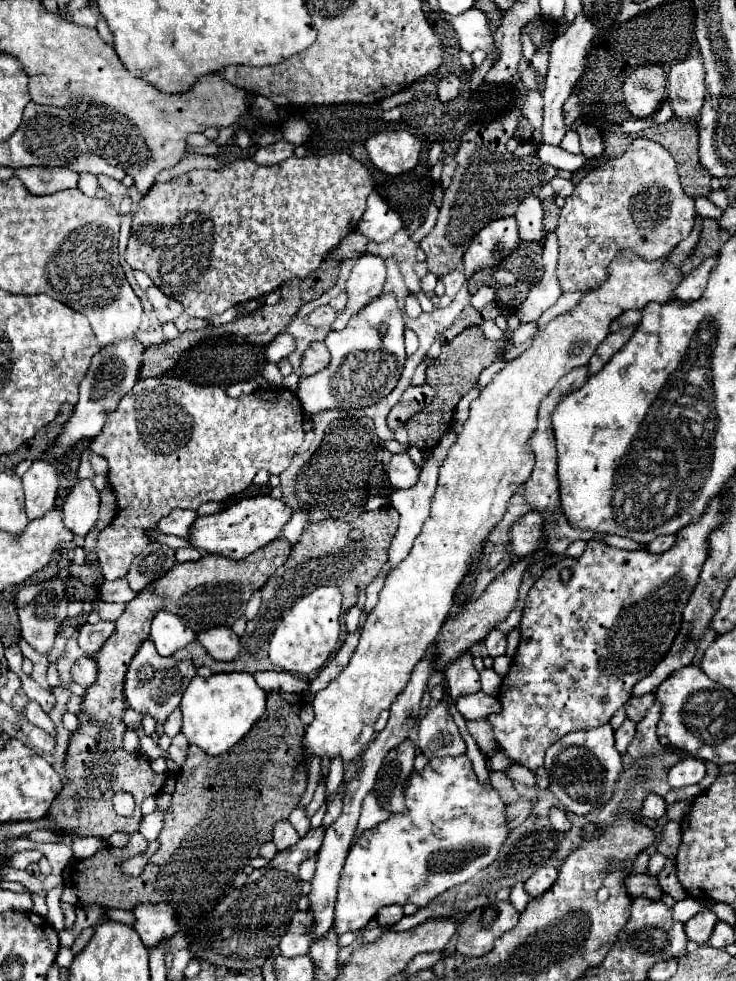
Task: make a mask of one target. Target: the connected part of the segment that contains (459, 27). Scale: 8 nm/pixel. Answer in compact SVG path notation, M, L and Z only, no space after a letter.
M472 7L458 16L451 16L444 13L444 17L456 32L459 46L472 53L482 49L488 57L493 57L497 50L487 27L487 18L482 11Z

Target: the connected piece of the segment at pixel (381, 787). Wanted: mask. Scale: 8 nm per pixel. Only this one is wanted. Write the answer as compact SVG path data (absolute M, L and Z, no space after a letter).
M405 739L387 753L383 767L379 771L379 781L375 783L375 789L379 793L377 799L383 809L391 813L407 813L401 787L413 771L413 759L415 759L415 745L411 739Z

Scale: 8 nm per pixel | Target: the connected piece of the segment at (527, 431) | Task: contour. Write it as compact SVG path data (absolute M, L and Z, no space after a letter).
M633 253L619 255L609 269L609 277L603 285L589 291L571 311L557 315L553 321L547 323L545 331L533 341L533 345L523 351L517 359L513 359L503 371L499 371L493 381L481 391L481 395L471 403L469 419L463 425L463 431L459 433L453 449L449 449L449 455L445 459L445 465L439 469L439 481L437 491L433 495L431 513L425 521L425 527L421 535L417 535L413 549L405 561L397 565L393 575L385 579L385 585L379 593L379 603L369 613L365 625L361 627L361 639L359 645L349 661L349 665L341 671L341 675L321 691L315 693L313 699L313 723L307 725L303 735L303 757L305 761L311 761L317 757L341 757L343 765L347 767L353 763L361 751L367 749L367 745L373 741L373 725L379 717L379 713L387 707L391 707L395 695L401 693L405 683L409 681L409 675L417 661L425 655L429 645L437 639L451 607L453 607L453 595L457 587L461 585L461 579L465 577L471 557L481 551L481 543L487 539L489 531L501 521L505 507L511 499L511 495L525 483L529 477L529 471L533 469L533 455L525 451L525 439L533 433L533 423L537 423L537 409L541 399L555 387L555 383L569 373L575 367L587 365L591 355L595 353L597 345L607 337L609 323L619 317L627 309L643 309L651 301L671 301L673 299L673 287L681 281L683 271L681 269L667 269L661 271L661 261L645 263L643 259L635 257Z

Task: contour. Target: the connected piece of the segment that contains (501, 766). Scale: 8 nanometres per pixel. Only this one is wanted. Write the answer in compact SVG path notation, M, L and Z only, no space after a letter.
M498 751L490 758L490 769L494 771L505 771L512 764L512 761L501 751Z

